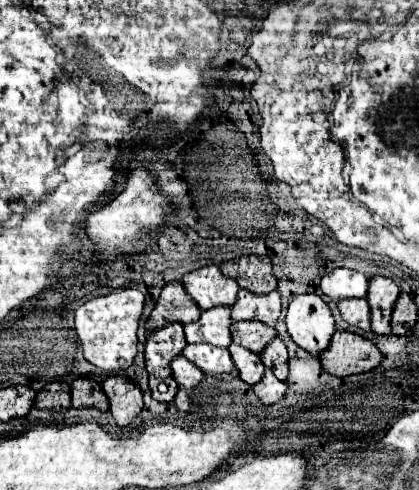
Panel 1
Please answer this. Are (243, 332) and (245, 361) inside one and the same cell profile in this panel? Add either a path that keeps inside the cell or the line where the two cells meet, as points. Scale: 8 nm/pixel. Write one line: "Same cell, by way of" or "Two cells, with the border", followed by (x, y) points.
Two cells, with the border (232, 343), (239, 344), (240, 346), (243, 346), (244, 348), (251, 350), (252, 352), (254, 352), (254, 354), (260, 355)

